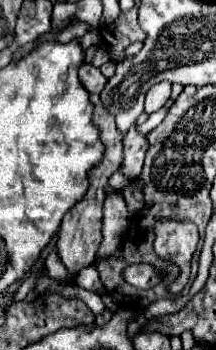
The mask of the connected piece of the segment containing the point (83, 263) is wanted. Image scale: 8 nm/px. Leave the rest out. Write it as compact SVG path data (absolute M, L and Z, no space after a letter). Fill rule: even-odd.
M91 94L90 101L95 105L95 115L93 115L93 121L95 125L101 129L101 141L105 141L105 157L103 161L89 173L89 179L91 179L91 187L85 195L85 199L75 205L65 217L63 217L63 223L61 223L61 229L57 233L57 255L61 259L61 263L73 271L73 273L79 273L83 267L89 267L93 265L95 261L95 253L103 241L103 235L101 235L101 221L103 221L103 203L107 199L107 189L109 189L109 177L121 169L121 161L123 161L123 135L121 131L117 129L115 121L113 121L113 115L109 113L109 109L105 109L105 105L101 105L101 99L99 94Z

